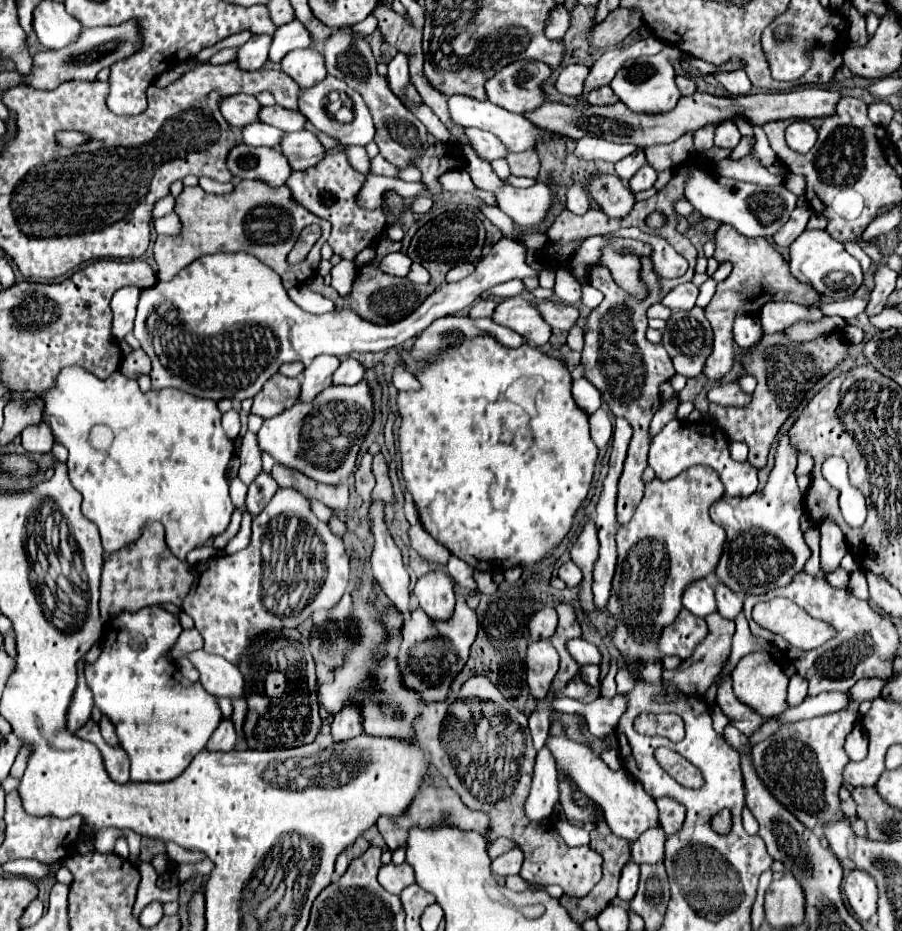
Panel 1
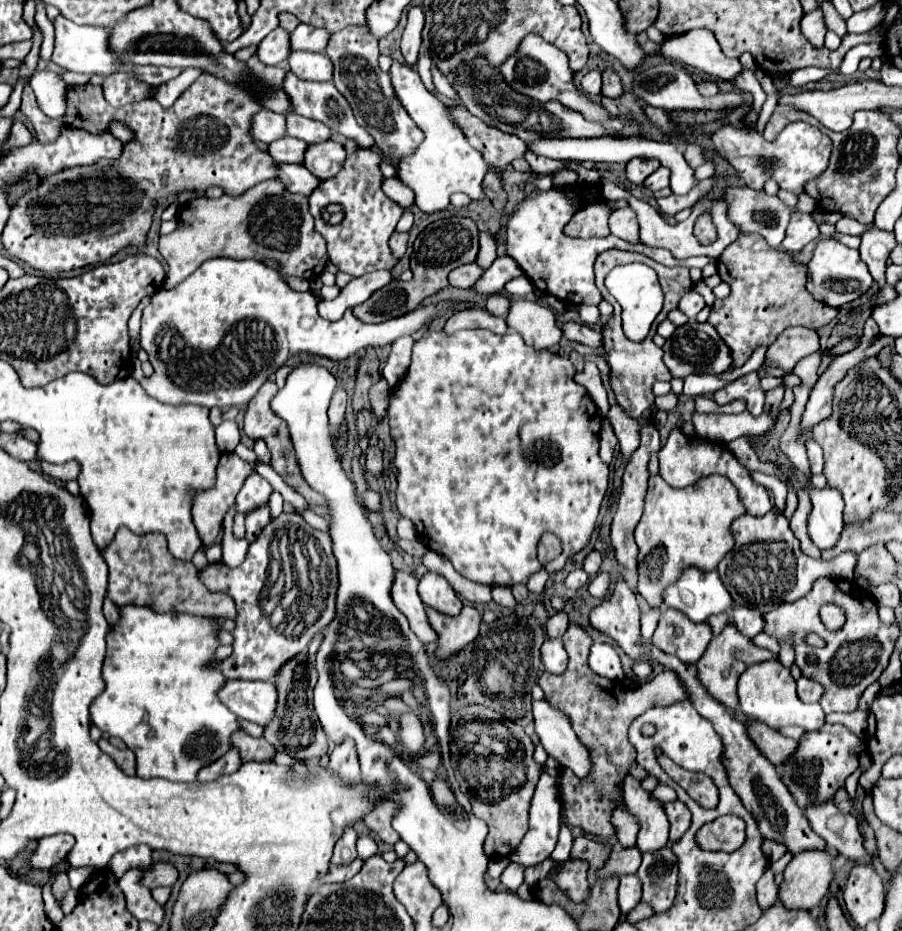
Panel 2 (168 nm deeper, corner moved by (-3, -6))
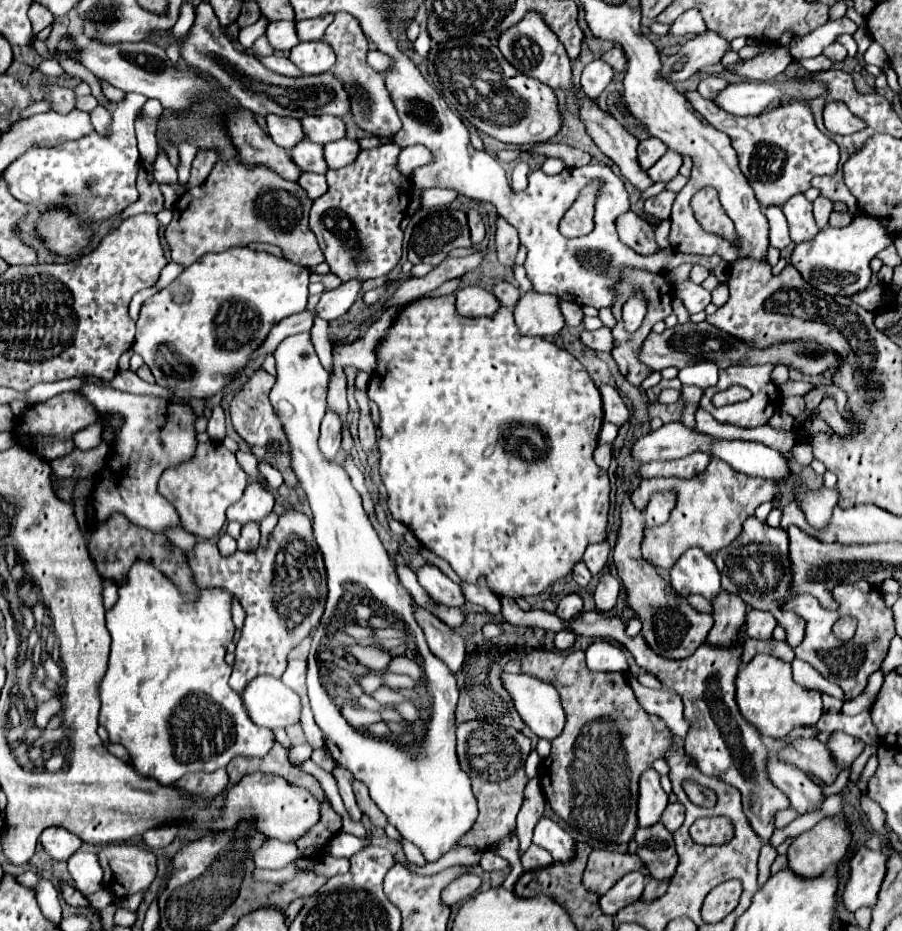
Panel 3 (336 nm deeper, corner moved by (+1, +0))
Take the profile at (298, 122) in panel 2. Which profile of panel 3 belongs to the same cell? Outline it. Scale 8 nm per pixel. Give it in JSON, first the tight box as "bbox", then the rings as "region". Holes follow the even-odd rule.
{"bbox":[300,115,344,143],"region":[[[316,115],[316,117],[302,117],[300,123],[304,125],[304,135],[314,143],[330,143],[344,137],[344,121],[332,115]]]}

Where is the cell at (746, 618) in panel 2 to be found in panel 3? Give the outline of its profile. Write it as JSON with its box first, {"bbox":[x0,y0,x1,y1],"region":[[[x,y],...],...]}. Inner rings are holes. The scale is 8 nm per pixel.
{"bbox":[746,611,776,639],"region":[[[748,611],[746,615],[746,633],[754,639],[770,639],[776,619],[768,611]]]}

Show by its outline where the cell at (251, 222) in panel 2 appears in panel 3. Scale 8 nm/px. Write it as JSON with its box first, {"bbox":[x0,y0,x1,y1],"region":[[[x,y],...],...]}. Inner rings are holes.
{"bbox":[164,157,324,269],"region":[[[236,157],[220,159],[204,185],[192,187],[178,197],[172,207],[174,217],[164,229],[164,237],[172,261],[182,267],[192,265],[206,253],[222,253],[260,241],[278,245],[288,261],[310,269],[324,261],[316,235],[308,227],[310,207],[312,201],[298,183],[286,181],[264,167],[244,167]]]}

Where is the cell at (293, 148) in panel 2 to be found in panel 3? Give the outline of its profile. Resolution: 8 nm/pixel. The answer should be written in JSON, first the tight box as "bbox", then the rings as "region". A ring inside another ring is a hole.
{"bbox":[290,139,326,173],"region":[[[304,139],[300,141],[300,145],[294,145],[290,151],[292,161],[296,161],[296,165],[302,171],[312,171],[312,173],[326,173],[326,163],[322,157],[322,147]]]}

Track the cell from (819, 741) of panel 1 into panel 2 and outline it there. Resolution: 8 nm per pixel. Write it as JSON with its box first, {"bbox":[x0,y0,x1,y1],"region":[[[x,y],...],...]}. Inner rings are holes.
{"bbox":[782,725,862,809],"region":[[[824,725],[818,731],[806,733],[806,739],[800,741],[800,747],[792,759],[782,767],[782,777],[796,799],[798,807],[804,809],[808,803],[820,803],[834,797],[836,789],[844,787],[844,781],[858,769],[858,755],[862,749],[862,739],[850,733],[844,725]]]}

